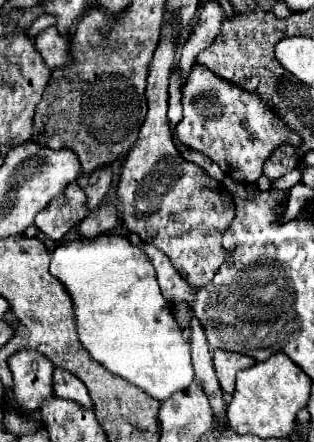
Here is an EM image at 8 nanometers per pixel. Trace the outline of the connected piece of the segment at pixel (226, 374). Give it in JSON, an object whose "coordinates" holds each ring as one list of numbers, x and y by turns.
{"coordinates":[[215,350,213,362,215,362,215,372,217,372,217,378,219,378,219,384,221,384,223,392,227,392,227,394,233,394,235,374,239,370,249,368,249,366,255,364,255,360,251,360,249,356,235,354,235,352,225,352,225,350]]}

